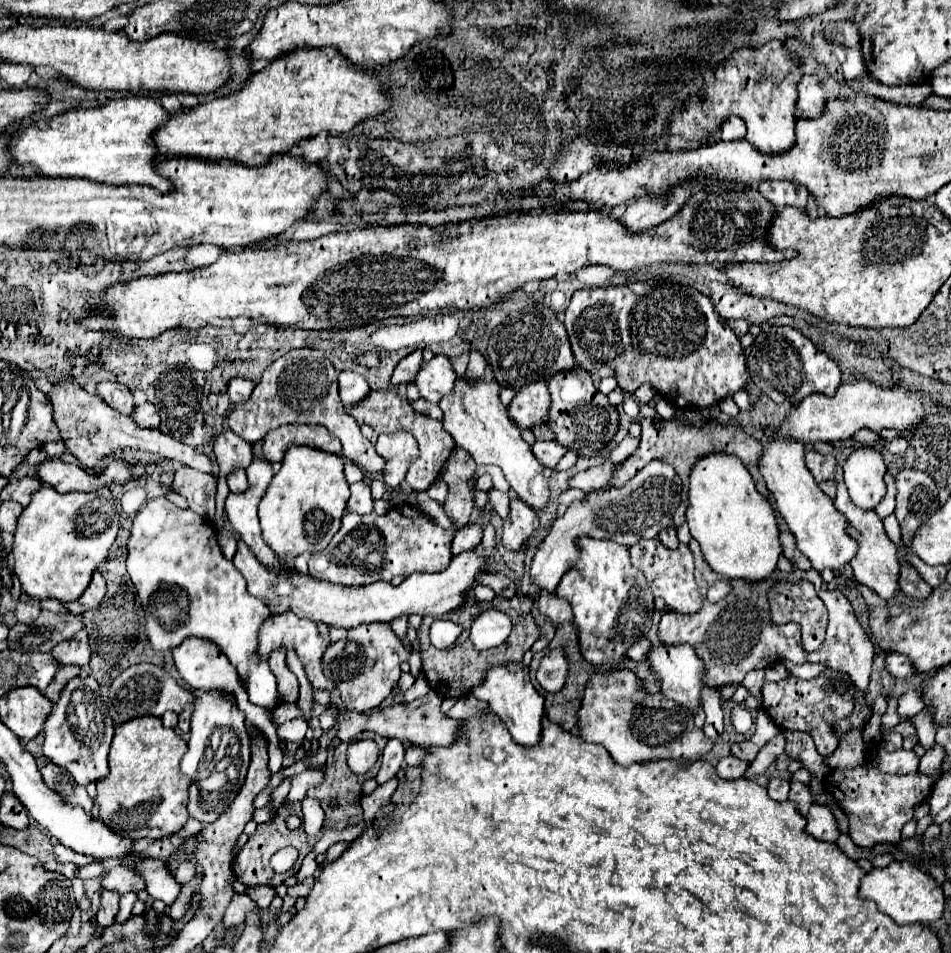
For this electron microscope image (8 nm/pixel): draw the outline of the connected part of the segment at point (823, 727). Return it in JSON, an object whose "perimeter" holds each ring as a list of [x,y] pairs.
{"perimeter":[[[824,670],[818,678],[812,680],[800,680],[796,676],[790,676],[782,682],[766,682],[762,688],[762,708],[768,712],[768,716],[776,722],[782,730],[802,730],[808,732],[822,756],[830,756],[839,744],[839,738],[834,734],[834,722],[840,718],[846,718],[852,708],[852,694],[854,684],[848,680],[848,676],[832,670]]]}

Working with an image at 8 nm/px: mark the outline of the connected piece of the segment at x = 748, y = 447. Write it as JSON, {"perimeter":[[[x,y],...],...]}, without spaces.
{"perimeter":[[[674,416],[674,418],[670,418],[670,420],[662,420],[662,418],[660,418],[660,420],[654,420],[654,418],[640,418],[640,426],[642,426],[640,446],[636,448],[636,452],[632,452],[632,454],[616,468],[614,478],[610,480],[610,484],[608,484],[606,488],[610,488],[610,486],[620,488],[620,486],[624,486],[630,478],[634,478],[648,462],[652,462],[652,460],[664,460],[664,462],[670,464],[670,466],[678,472],[678,476],[682,478],[682,488],[680,492],[682,504],[676,508],[676,514],[672,516],[672,522],[670,522],[672,528],[678,528],[680,524],[684,524],[686,521],[685,513],[688,506],[689,475],[690,470],[692,470],[692,462],[698,460],[702,454],[708,454],[708,452],[714,452],[714,450],[724,450],[724,452],[730,452],[730,454],[738,456],[738,458],[744,462],[744,466],[748,468],[748,472],[752,474],[752,478],[754,478],[754,482],[756,482],[756,490],[758,490],[762,496],[766,496],[766,498],[770,496],[770,492],[768,492],[768,488],[766,488],[762,476],[758,474],[758,454],[762,452],[762,442],[756,440],[752,434],[748,434],[742,426],[738,426],[738,424],[722,424],[722,422],[718,422],[718,420],[706,420],[706,422],[702,422],[702,424],[696,424],[696,422],[690,422],[690,420],[682,420],[682,418],[678,418],[678,416]]]}

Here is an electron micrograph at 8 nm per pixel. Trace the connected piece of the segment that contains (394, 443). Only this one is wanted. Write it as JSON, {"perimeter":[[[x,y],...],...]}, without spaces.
{"perimeter":[[[396,432],[396,434],[380,434],[376,442],[376,452],[386,460],[386,466],[382,470],[384,484],[392,490],[404,482],[404,476],[408,472],[408,466],[418,456],[416,440],[408,436],[408,432]]]}

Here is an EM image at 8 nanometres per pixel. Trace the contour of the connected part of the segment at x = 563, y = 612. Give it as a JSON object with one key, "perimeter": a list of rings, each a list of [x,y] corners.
{"perimeter":[[[540,592],[538,612],[544,614],[548,620],[552,620],[556,626],[560,622],[572,620],[572,608],[570,608],[570,604],[564,602],[560,596],[550,594],[550,592]]]}

